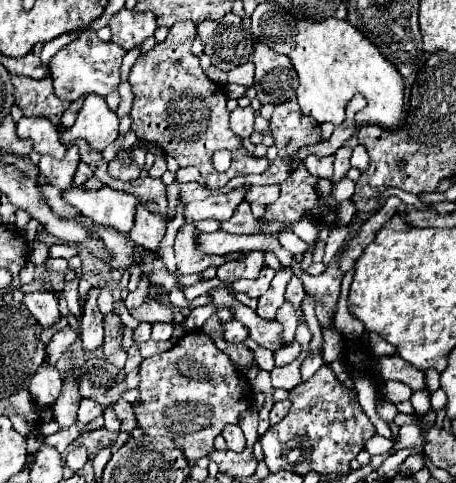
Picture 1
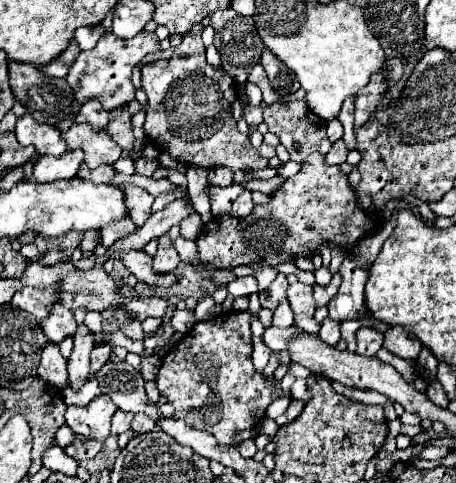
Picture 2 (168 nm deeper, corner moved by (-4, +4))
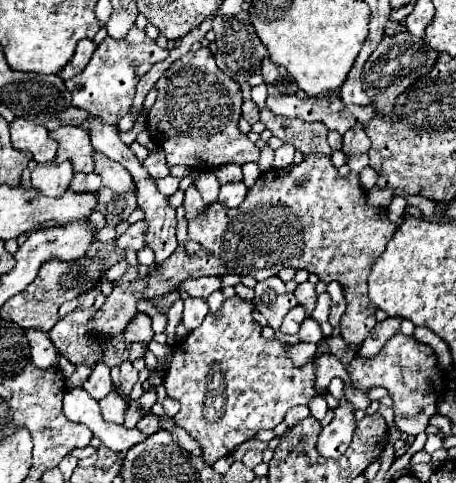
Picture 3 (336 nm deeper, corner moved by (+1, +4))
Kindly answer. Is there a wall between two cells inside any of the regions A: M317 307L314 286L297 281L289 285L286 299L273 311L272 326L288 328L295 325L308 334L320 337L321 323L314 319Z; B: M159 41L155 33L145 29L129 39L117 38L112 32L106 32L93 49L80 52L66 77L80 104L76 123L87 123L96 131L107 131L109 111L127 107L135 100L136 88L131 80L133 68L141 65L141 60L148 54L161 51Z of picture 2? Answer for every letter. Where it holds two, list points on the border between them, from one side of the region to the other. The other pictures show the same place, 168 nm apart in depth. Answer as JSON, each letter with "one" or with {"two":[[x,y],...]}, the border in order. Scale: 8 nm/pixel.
{"A":{"two":[[286,299],[292,311],[295,324]]},"B":{"two":[[80,105],[94,98],[108,113]]}}

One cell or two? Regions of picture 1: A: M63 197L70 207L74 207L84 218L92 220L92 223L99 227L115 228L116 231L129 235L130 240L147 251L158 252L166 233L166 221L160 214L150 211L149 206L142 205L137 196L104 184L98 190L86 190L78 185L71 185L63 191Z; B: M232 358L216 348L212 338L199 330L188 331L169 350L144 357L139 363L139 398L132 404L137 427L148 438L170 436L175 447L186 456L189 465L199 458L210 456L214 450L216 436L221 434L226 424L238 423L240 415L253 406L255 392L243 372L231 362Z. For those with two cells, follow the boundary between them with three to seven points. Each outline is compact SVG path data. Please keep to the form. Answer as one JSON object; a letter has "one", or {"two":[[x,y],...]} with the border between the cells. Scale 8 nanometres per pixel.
{"A":{"two":[[141,205],[135,210],[133,224],[128,234]]},"B":"one"}

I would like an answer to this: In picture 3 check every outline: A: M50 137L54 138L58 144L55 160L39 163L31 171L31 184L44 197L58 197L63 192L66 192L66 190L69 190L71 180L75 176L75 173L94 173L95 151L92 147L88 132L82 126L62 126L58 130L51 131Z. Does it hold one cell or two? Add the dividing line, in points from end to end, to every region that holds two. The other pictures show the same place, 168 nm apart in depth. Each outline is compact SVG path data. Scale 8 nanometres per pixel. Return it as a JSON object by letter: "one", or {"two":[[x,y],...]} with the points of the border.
{"A":{"two":[[55,159],[58,161],[67,159],[74,173]]}}

